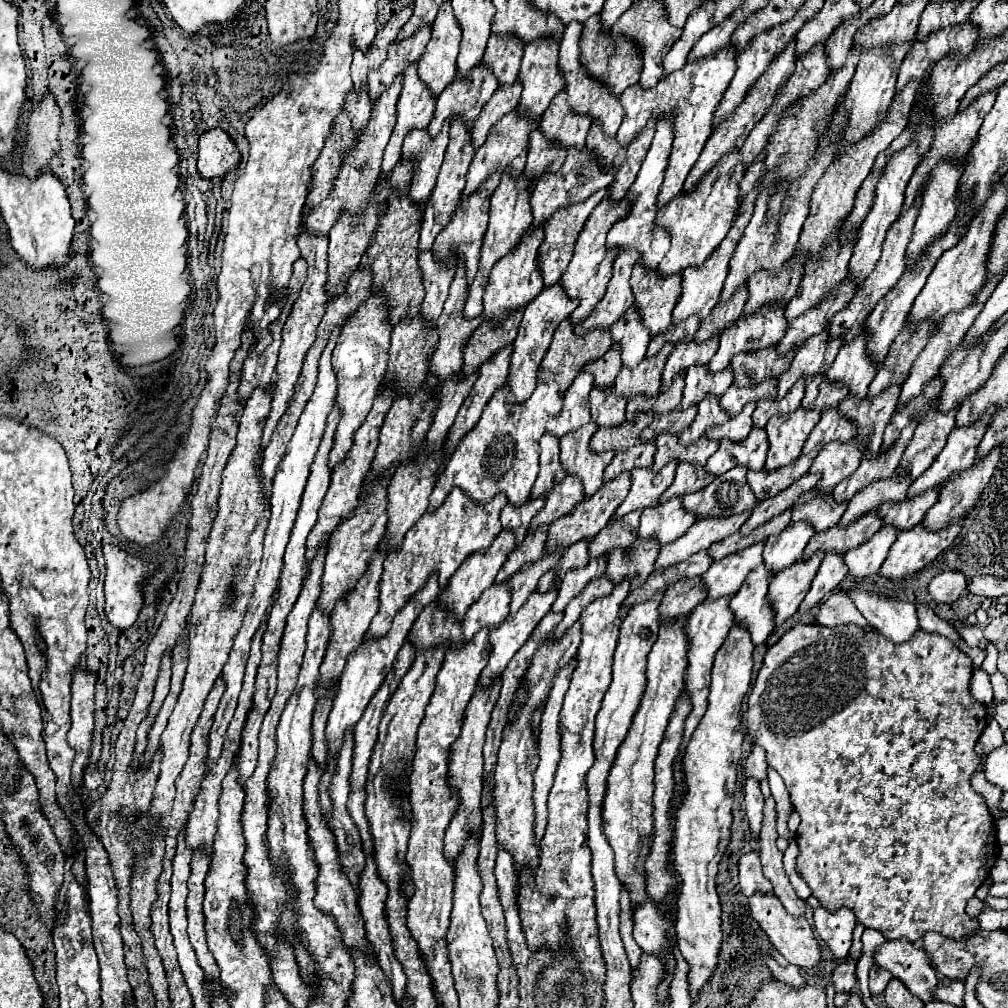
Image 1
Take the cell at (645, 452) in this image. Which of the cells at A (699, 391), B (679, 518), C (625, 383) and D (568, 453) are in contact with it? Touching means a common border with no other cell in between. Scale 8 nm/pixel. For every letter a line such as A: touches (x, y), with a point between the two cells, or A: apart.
A: apart
B: apart
C: apart
D: touches (606, 467)

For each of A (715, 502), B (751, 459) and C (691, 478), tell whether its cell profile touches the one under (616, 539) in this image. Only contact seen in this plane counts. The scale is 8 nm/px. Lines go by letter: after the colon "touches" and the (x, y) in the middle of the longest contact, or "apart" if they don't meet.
A: apart
B: apart
C: apart

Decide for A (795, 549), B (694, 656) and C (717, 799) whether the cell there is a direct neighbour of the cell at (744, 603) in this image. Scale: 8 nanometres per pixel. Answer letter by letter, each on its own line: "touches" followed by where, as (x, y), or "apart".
A: touches (768, 568)
B: touches (731, 610)
C: touches (747, 631)

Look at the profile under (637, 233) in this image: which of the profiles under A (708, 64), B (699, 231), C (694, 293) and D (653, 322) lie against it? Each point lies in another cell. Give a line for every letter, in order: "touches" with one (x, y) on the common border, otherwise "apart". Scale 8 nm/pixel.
A: touches (669, 154)
B: touches (669, 235)
C: apart
D: touches (646, 267)

